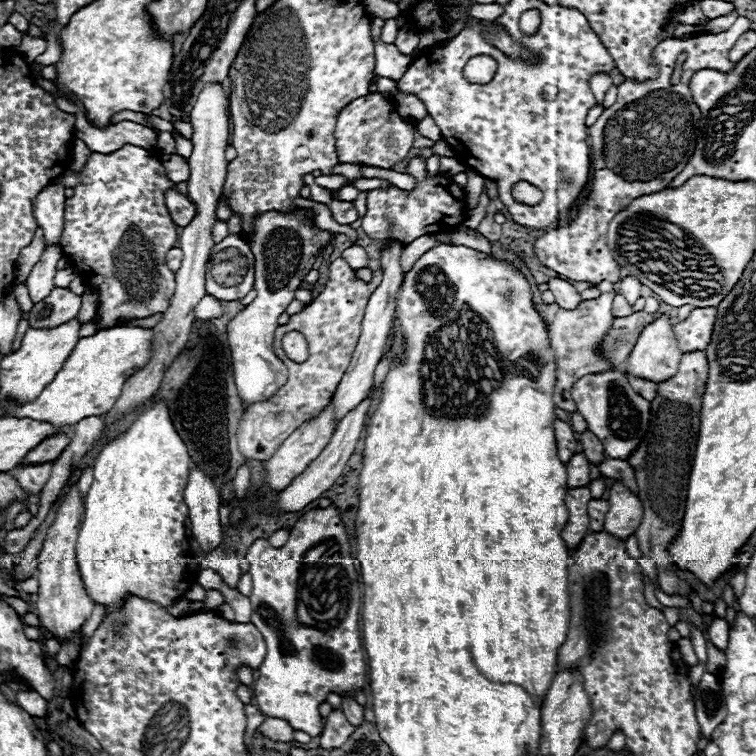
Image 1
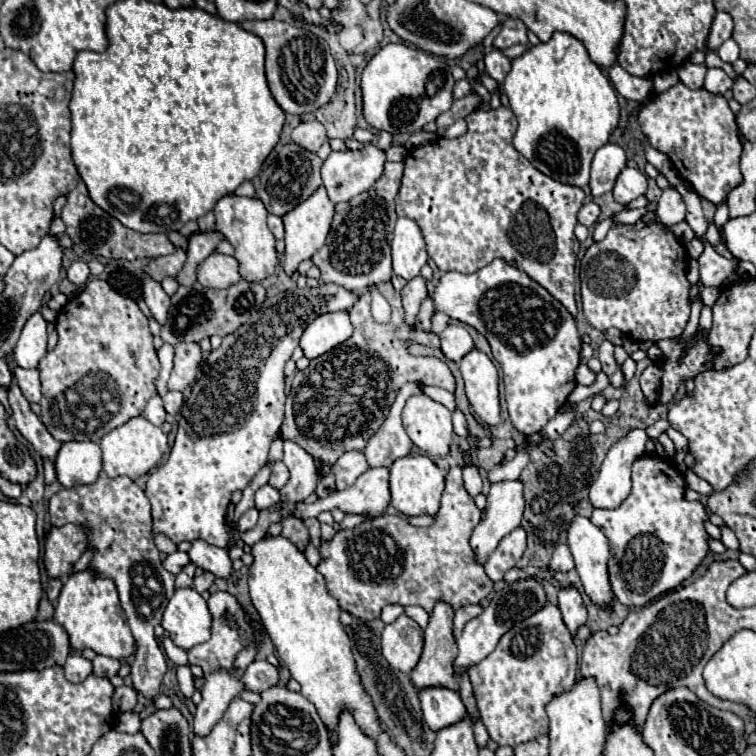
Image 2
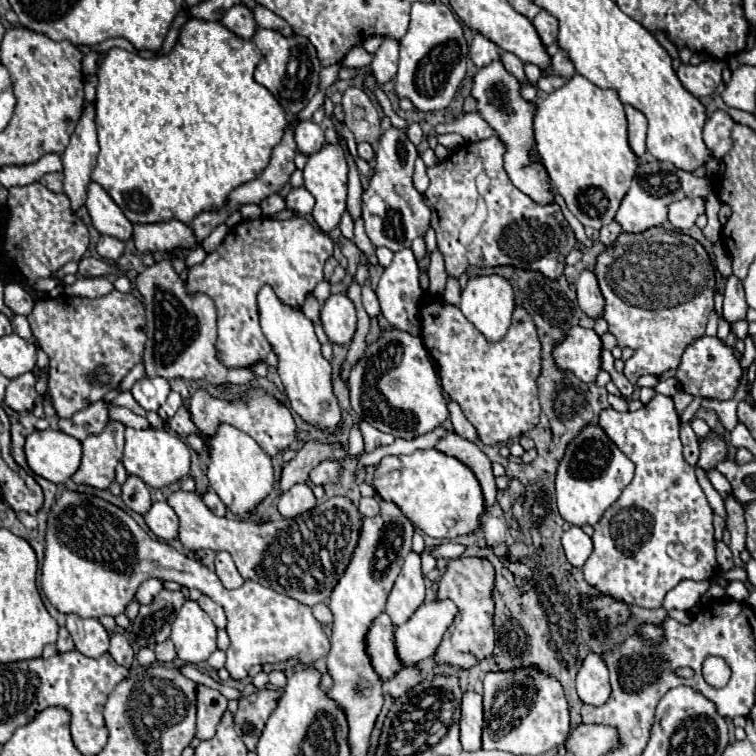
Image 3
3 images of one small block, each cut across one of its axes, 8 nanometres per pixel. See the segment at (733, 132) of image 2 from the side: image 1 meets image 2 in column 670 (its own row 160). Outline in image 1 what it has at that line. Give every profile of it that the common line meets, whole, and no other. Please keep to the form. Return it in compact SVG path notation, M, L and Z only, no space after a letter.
M124 144L122 148L118 148L116 152L110 152L110 154L98 154L98 152L92 152L88 156L88 162L86 166L78 172L78 184L74 186L74 196L72 198L66 198L66 208L64 208L64 230L62 230L62 236L60 236L60 244L64 248L64 254L70 258L72 266L82 272L82 278L86 280L86 284L94 290L98 290L100 294L100 308L96 312L96 326L98 330L104 330L104 328L114 328L114 326L124 326L128 324L132 318L144 318L144 316L152 316L156 312L166 312L168 310L168 304L170 304L170 298L172 298L172 292L174 292L174 272L170 272L164 264L164 256L170 248L176 246L178 242L178 232L176 232L176 224L174 220L170 218L170 212L166 208L166 196L164 192L168 192L170 188L174 188L176 182L172 182L160 162L160 152L158 150L146 150L146 148L140 148L140 146L134 146L134 144Z

